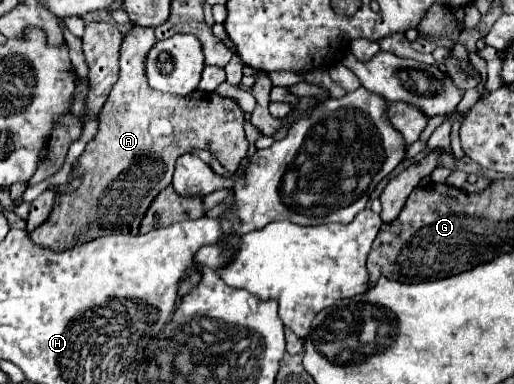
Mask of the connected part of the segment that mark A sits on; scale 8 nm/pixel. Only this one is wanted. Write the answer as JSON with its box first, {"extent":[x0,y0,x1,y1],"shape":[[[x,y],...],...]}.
{"extent":[30,25,248,251],"shape":[[[134,25],[124,37],[122,49],[120,49],[120,77],[100,111],[100,129],[96,137],[86,145],[84,153],[78,159],[78,169],[72,175],[72,177],[76,175],[82,177],[82,185],[74,193],[62,195],[56,201],[56,207],[52,209],[52,215],[48,217],[46,227],[38,227],[36,231],[30,233],[30,239],[36,245],[52,251],[68,251],[76,247],[76,227],[78,227],[78,245],[108,233],[136,235],[140,219],[148,209],[148,203],[152,203],[152,199],[166,185],[170,185],[174,163],[180,155],[190,153],[194,147],[208,149],[212,155],[216,155],[216,159],[229,173],[236,173],[240,159],[246,157],[248,141],[242,135],[244,111],[234,99],[220,97],[216,93],[206,93],[200,89],[196,89],[186,97],[180,97],[180,95],[168,95],[168,93],[156,91],[148,85],[148,75],[144,67],[146,67],[146,55],[154,45],[156,45],[156,35],[152,27]]]}

